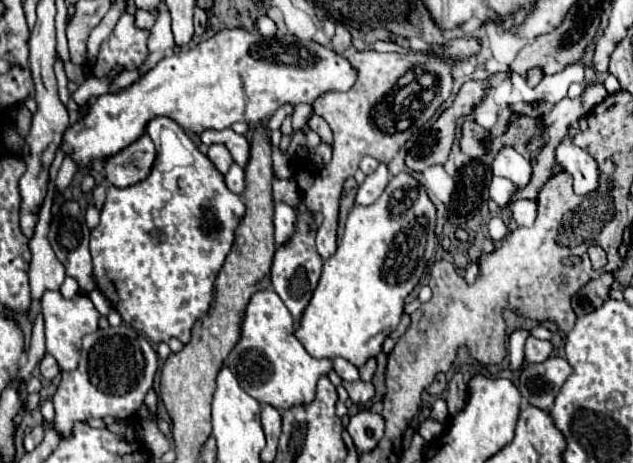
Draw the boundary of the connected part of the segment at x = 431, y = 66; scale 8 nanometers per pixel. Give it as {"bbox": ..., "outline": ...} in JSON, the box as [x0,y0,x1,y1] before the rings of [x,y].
{"bbox":[305,49,451,259],"outline":[[[353,49],[349,51],[347,61],[357,69],[353,89],[345,93],[323,93],[313,103],[313,111],[329,123],[335,135],[331,163],[315,175],[315,183],[309,191],[305,191],[307,207],[323,215],[323,223],[317,231],[317,251],[323,259],[329,259],[337,251],[339,195],[343,191],[343,183],[355,175],[361,159],[371,155],[381,163],[389,163],[401,145],[405,145],[405,141],[413,135],[413,121],[417,117],[433,117],[451,93],[449,67],[429,55]]]}

